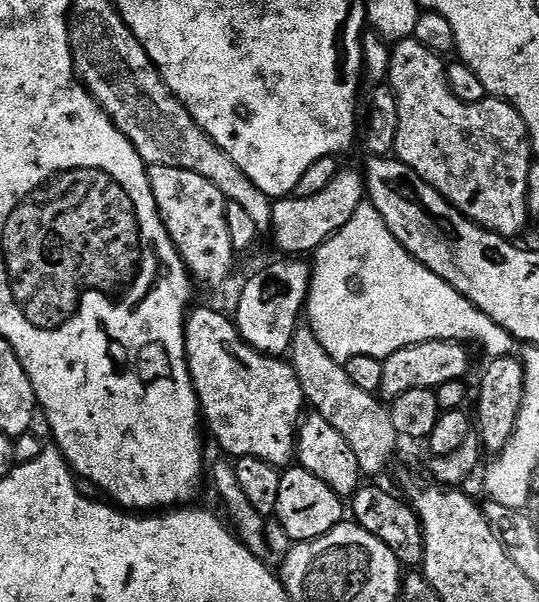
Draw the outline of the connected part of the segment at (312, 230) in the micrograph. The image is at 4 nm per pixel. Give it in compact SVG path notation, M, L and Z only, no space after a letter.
M339 169L338 174L330 184L318 195L300 199L287 196L274 202L274 220L272 231L278 246L286 256L306 256L317 251L319 246L328 241L348 220L352 220L352 212L364 205L367 197L366 183L363 175L354 170Z

